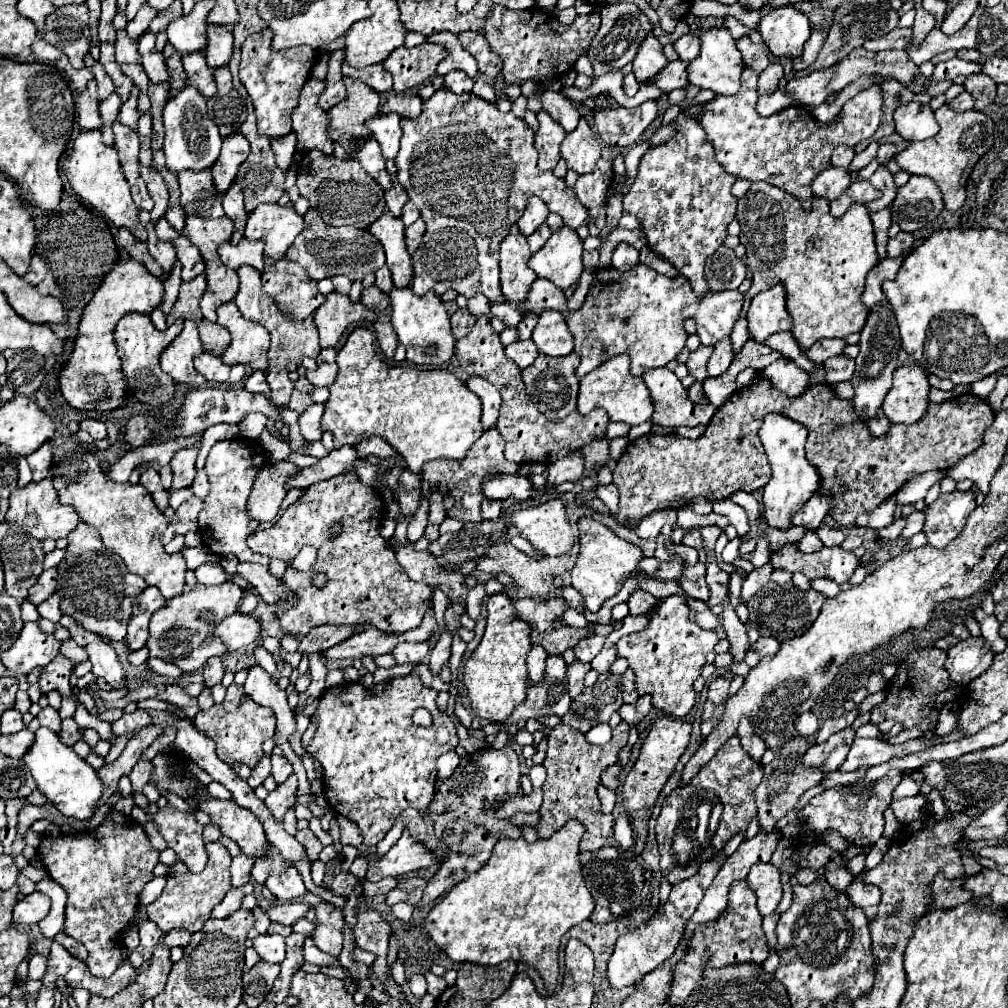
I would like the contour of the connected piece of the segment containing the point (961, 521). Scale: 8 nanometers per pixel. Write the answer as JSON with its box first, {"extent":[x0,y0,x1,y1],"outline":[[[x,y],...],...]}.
{"extent":[924,491,974,547],"outline":[[[952,491],[948,497],[938,497],[924,509],[924,535],[932,547],[946,547],[964,529],[968,515],[974,511],[974,491]]]}

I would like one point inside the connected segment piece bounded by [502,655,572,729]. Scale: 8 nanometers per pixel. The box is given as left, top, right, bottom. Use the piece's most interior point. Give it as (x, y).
(549, 697)

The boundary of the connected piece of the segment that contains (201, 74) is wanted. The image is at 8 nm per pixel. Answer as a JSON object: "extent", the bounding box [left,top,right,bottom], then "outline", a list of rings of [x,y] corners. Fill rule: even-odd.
{"extent":[182,51,216,97],"outline":[[[196,51],[196,55],[182,55],[182,65],[188,75],[188,81],[204,95],[212,97],[216,93],[216,83],[212,69],[208,67],[202,51]]]}

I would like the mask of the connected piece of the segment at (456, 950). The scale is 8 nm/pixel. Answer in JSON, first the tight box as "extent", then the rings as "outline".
{"extent":[424,819,594,991],"outline":[[[572,819],[560,831],[556,831],[550,839],[540,839],[536,843],[528,843],[524,837],[520,839],[500,839],[482,869],[470,873],[462,883],[458,883],[444,899],[434,905],[424,919],[424,929],[430,939],[454,961],[474,961],[480,965],[498,965],[506,959],[520,961],[532,965],[548,991],[552,991],[558,983],[558,947],[562,935],[586,921],[594,911],[592,895],[588,893],[580,869],[578,859],[578,841],[584,833],[584,827]]]}

